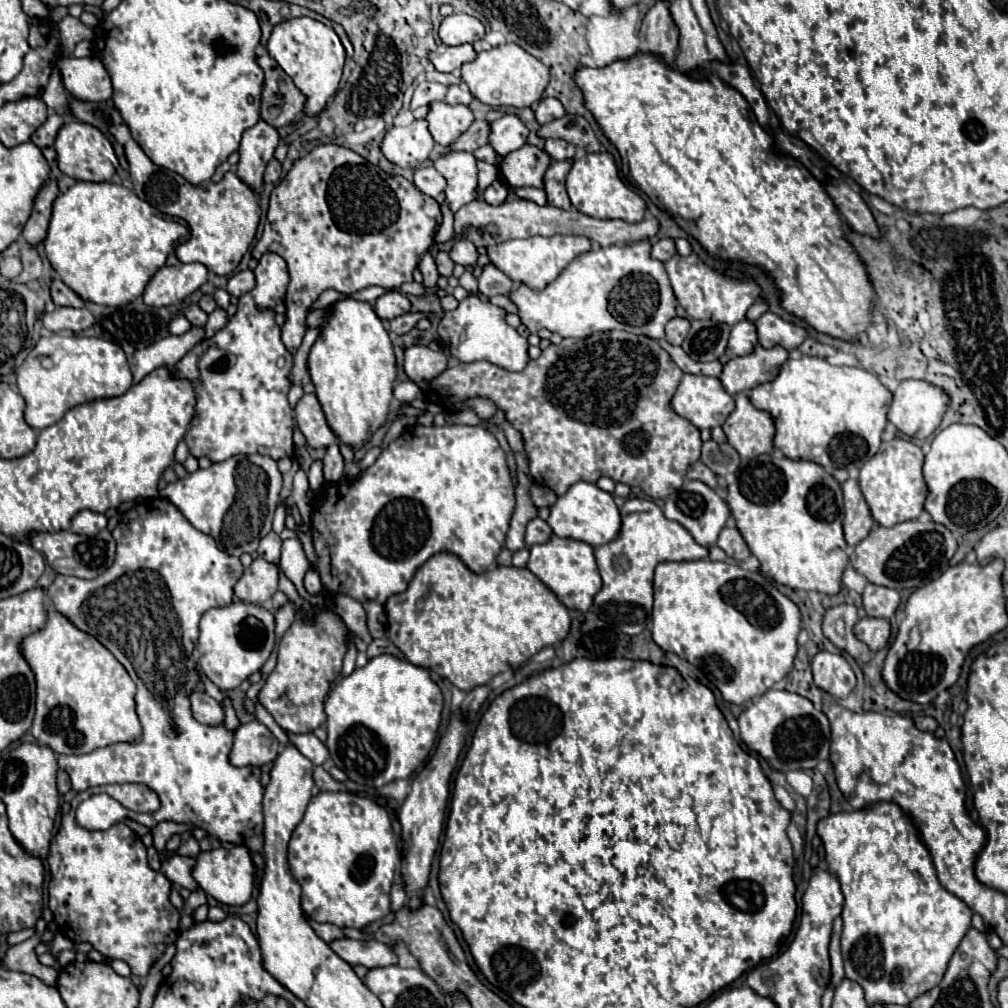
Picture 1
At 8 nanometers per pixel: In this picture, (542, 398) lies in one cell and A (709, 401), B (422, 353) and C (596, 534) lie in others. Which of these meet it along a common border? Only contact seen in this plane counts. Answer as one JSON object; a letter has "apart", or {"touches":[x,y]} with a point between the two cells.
{"A":{"touches":[676,412]},"B":{"touches":[439,375]},"C":{"touches":[576,482]}}

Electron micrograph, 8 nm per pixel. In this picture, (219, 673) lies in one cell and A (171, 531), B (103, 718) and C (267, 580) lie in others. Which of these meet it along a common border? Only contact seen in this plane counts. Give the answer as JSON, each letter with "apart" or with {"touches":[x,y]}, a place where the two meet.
{"A":{"touches":[203,615]},"B":"apart","C":{"touches":[250,603]}}

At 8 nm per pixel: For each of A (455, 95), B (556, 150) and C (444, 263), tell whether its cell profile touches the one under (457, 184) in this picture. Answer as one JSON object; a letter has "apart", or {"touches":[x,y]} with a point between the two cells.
{"A":"apart","B":"apart","C":"apart"}

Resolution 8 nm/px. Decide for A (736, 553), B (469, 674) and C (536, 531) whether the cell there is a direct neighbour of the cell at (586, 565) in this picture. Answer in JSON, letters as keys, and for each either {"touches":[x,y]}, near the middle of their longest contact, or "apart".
{"A":"apart","B":{"touches":[548,587]},"C":{"touches":[541,542]}}

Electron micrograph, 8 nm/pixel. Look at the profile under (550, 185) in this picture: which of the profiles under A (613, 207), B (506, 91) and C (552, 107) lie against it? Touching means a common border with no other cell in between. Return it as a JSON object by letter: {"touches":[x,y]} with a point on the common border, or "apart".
{"A":{"touches":[565,187]},"B":"apart","C":"apart"}

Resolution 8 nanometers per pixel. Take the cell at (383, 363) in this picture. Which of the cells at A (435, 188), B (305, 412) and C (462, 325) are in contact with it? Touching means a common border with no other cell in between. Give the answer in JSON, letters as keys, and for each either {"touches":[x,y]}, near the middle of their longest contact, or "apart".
{"A":"apart","B":{"touches":[325,417]},"C":"apart"}

